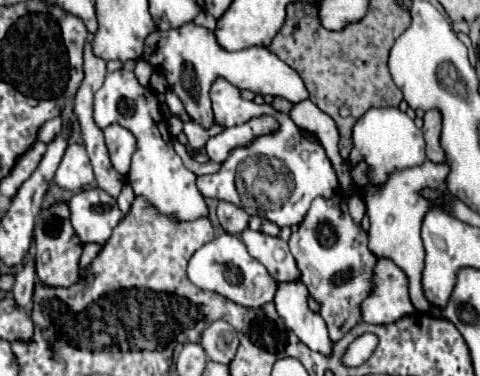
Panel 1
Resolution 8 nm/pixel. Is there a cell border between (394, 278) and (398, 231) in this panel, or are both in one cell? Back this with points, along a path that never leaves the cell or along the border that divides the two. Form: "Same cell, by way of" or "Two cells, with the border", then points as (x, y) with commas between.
Two cells, with the border (378, 259), (388, 258), (389, 260), (392, 260), (407, 275), (409, 296), (411, 302), (413, 303), (413, 306), (415, 306), (416, 308), (416, 311)

